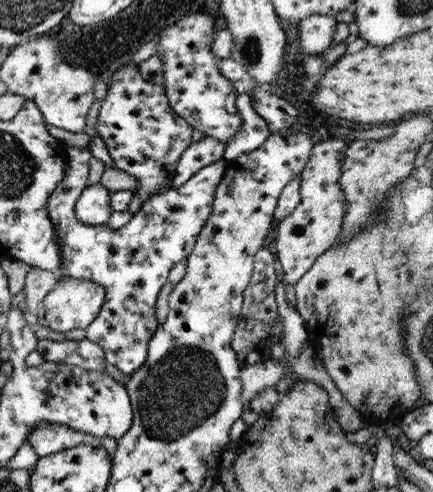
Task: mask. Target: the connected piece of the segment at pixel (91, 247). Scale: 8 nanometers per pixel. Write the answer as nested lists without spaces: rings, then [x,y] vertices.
[[[86,145],[68,148],[65,176],[47,198],[46,214],[55,227],[61,255],[57,280],[89,280],[103,287],[101,308],[84,329],[84,338],[101,347],[105,360],[127,377],[145,362],[147,344],[160,321],[155,313],[157,294],[168,282],[171,267],[191,252],[200,227],[211,212],[213,192],[223,176],[226,159],[221,156],[201,167],[179,188],[155,194],[141,204],[127,224],[113,230],[106,224],[81,224],[73,212],[75,200],[86,187],[90,157]]]

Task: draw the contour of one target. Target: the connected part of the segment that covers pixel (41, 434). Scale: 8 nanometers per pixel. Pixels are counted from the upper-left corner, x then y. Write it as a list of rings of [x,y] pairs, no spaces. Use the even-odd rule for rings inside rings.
[[[35,423],[33,431],[25,437],[25,442],[33,448],[38,457],[47,456],[78,444],[101,446],[100,440],[89,433],[74,431],[61,423]]]

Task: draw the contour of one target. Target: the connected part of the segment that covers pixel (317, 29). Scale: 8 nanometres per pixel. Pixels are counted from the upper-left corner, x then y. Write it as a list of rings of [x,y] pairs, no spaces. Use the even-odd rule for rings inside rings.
[[[321,14],[307,16],[299,20],[296,24],[296,30],[299,35],[299,44],[301,54],[307,56],[317,56],[323,54],[323,50],[327,50],[332,44],[335,26],[337,22],[331,15],[323,16]]]

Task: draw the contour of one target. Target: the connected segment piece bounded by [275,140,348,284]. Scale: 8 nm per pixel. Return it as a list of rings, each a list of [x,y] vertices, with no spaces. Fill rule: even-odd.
[[[329,140],[313,146],[311,156],[299,176],[299,204],[276,225],[275,252],[285,283],[297,282],[315,259],[330,248],[341,229],[347,204],[339,188],[339,175],[347,146],[341,140]]]

